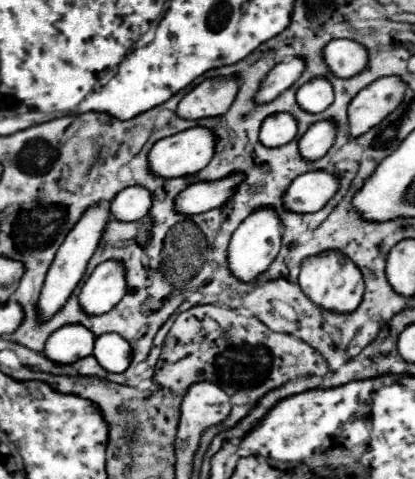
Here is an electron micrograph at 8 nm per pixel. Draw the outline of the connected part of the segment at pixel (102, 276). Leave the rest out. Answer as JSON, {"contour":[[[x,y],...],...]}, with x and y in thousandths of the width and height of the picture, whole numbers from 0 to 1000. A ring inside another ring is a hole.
{"contour":[[[263,541],[239,549],[219,578],[205,587],[190,633],[200,649],[219,658],[243,658],[267,649],[306,616],[306,562],[296,549]]]}

